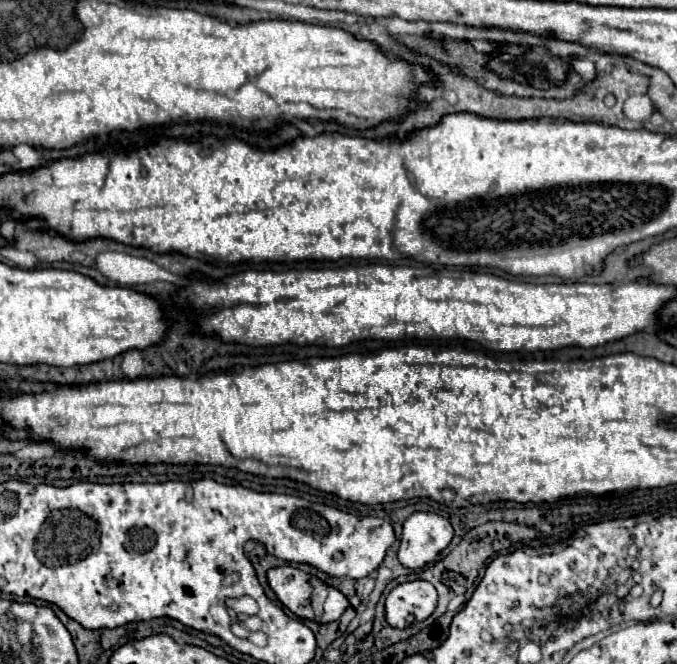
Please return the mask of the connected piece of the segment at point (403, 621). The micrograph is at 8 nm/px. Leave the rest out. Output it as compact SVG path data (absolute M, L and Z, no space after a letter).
M412 580L396 586L386 596L386 620L394 628L426 620L438 604L436 588L426 580Z

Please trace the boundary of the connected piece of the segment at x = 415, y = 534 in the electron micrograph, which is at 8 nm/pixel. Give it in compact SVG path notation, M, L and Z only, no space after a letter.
M414 512L402 530L398 560L406 568L422 568L436 560L436 556L452 540L452 524L432 512Z

